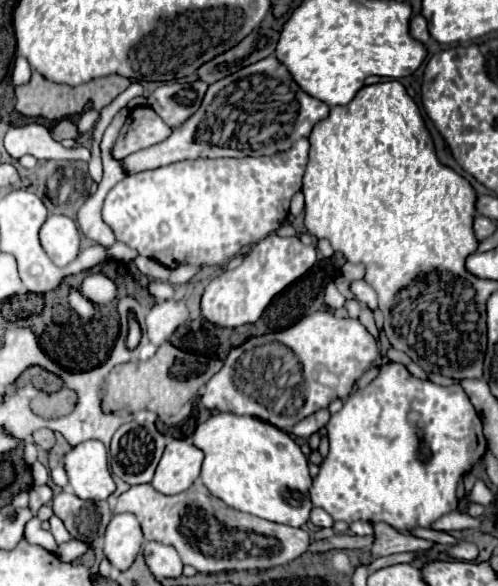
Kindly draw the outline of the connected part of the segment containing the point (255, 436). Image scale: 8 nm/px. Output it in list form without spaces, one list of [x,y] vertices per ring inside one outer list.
[[[217,413],[197,427],[193,445],[205,453],[201,481],[227,507],[291,527],[303,527],[309,521],[313,505],[309,499],[311,475],[307,457],[281,429],[257,417]]]

